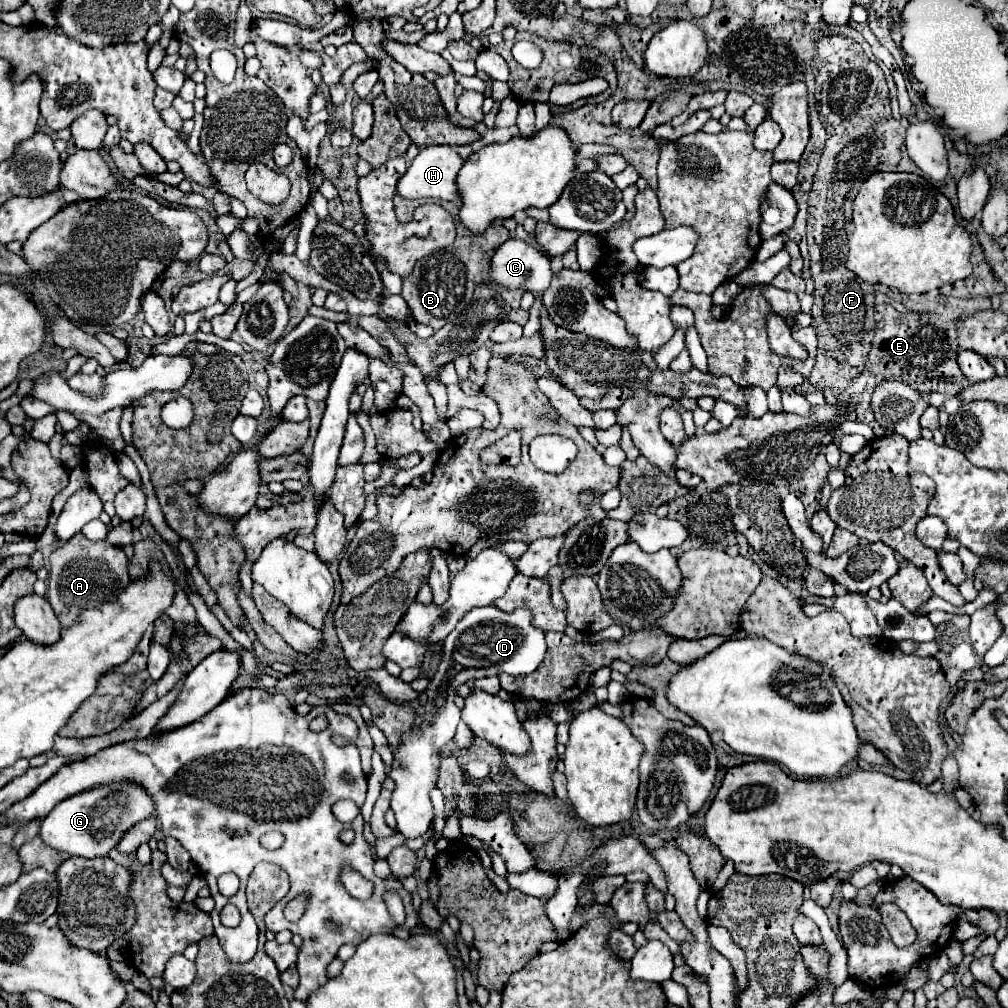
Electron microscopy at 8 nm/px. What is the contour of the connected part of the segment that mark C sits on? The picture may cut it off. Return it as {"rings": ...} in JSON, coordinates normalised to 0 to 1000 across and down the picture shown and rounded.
{"rings":[[[506,236],[492,248],[486,274],[500,286],[520,286],[536,294],[548,278],[548,268],[540,250],[520,238]]]}

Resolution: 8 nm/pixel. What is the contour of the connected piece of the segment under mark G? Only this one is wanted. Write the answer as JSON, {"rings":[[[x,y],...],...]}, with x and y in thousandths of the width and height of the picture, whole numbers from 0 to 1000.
{"rings":[[[109,776],[58,796],[42,813],[40,829],[44,835],[48,835],[48,839],[67,845],[69,849],[107,849],[107,845],[121,833],[123,825],[127,825],[133,817],[153,810],[153,802],[155,798],[151,790],[139,778]]]}

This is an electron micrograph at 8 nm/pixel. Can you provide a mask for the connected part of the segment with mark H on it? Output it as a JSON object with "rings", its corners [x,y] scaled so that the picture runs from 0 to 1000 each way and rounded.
{"rings":[[[423,145],[409,159],[403,173],[397,177],[393,190],[399,196],[407,196],[407,198],[415,198],[415,196],[452,198],[456,194],[454,185],[452,185],[452,175],[458,165],[460,165],[460,159],[456,157],[456,153],[448,145]]]}

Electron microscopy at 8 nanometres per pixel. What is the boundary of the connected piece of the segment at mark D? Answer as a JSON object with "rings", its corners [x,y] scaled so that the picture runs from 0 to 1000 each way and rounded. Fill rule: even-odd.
{"rings":[[[492,601],[468,603],[460,613],[454,615],[452,623],[440,635],[440,655],[435,661],[435,667],[429,671],[429,679],[423,685],[423,706],[419,716],[409,724],[397,730],[395,742],[391,746],[391,756],[385,766],[385,772],[393,776],[393,782],[387,792],[387,802],[393,808],[395,823],[403,831],[421,829],[431,813],[431,802],[427,796],[427,784],[433,782],[437,746],[440,738],[450,732],[452,720],[456,716],[456,704],[450,700],[452,683],[464,675],[474,675],[482,671],[492,671],[504,667],[510,671],[526,669],[540,655],[542,637],[540,629],[534,623],[528,623],[524,605],[514,603],[512,607],[496,607]]]}

